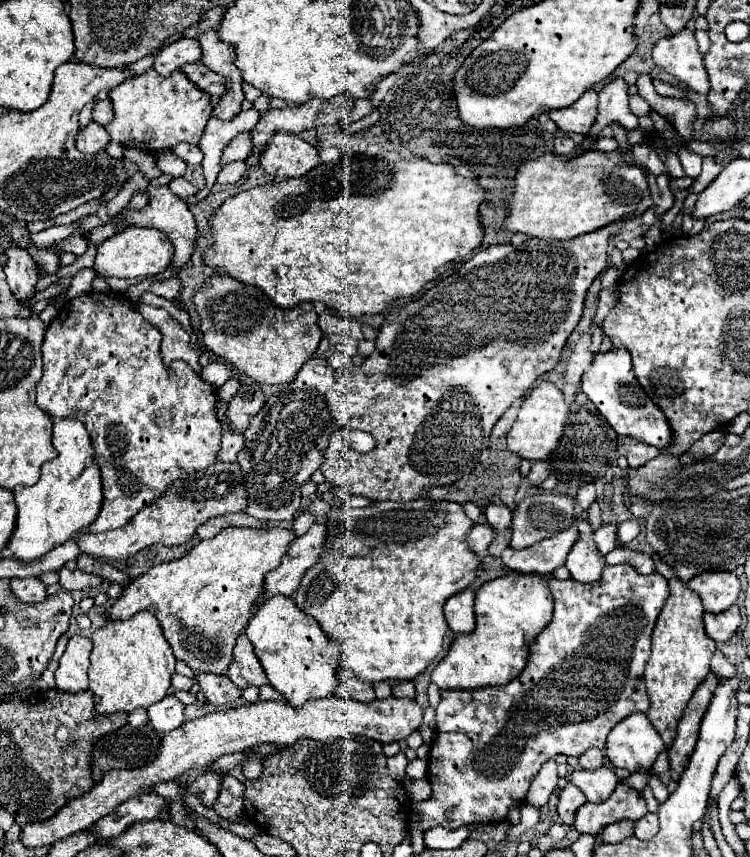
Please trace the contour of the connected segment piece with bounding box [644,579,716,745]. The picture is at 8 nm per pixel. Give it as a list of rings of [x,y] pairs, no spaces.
[[[678,579],[668,581],[670,595],[658,615],[654,633],[652,633],[652,651],[646,661],[646,693],[650,709],[646,717],[652,727],[660,733],[662,741],[670,745],[676,737],[676,725],[692,699],[696,687],[706,679],[710,671],[710,659],[716,651],[716,643],[704,631],[704,607],[698,593],[690,591],[686,583]]]

